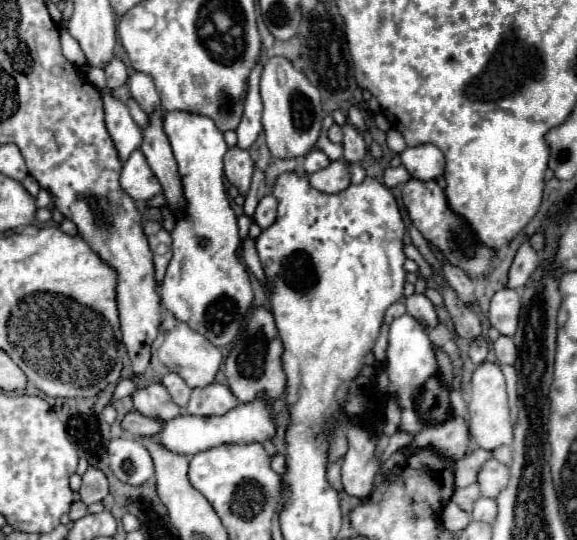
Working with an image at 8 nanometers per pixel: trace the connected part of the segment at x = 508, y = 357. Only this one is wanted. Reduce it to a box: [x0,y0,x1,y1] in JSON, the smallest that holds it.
[494,336,516,364]

